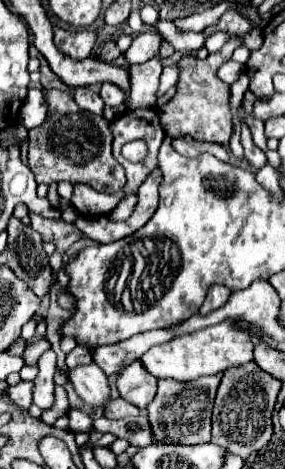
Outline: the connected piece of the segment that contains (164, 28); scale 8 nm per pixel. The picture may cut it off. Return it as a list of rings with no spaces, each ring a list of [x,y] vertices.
[[[160,21],[158,25],[160,35],[180,53],[190,53],[190,51],[198,51],[204,45],[206,35],[204,33],[194,33],[194,31],[182,31],[178,29],[172,21]]]

